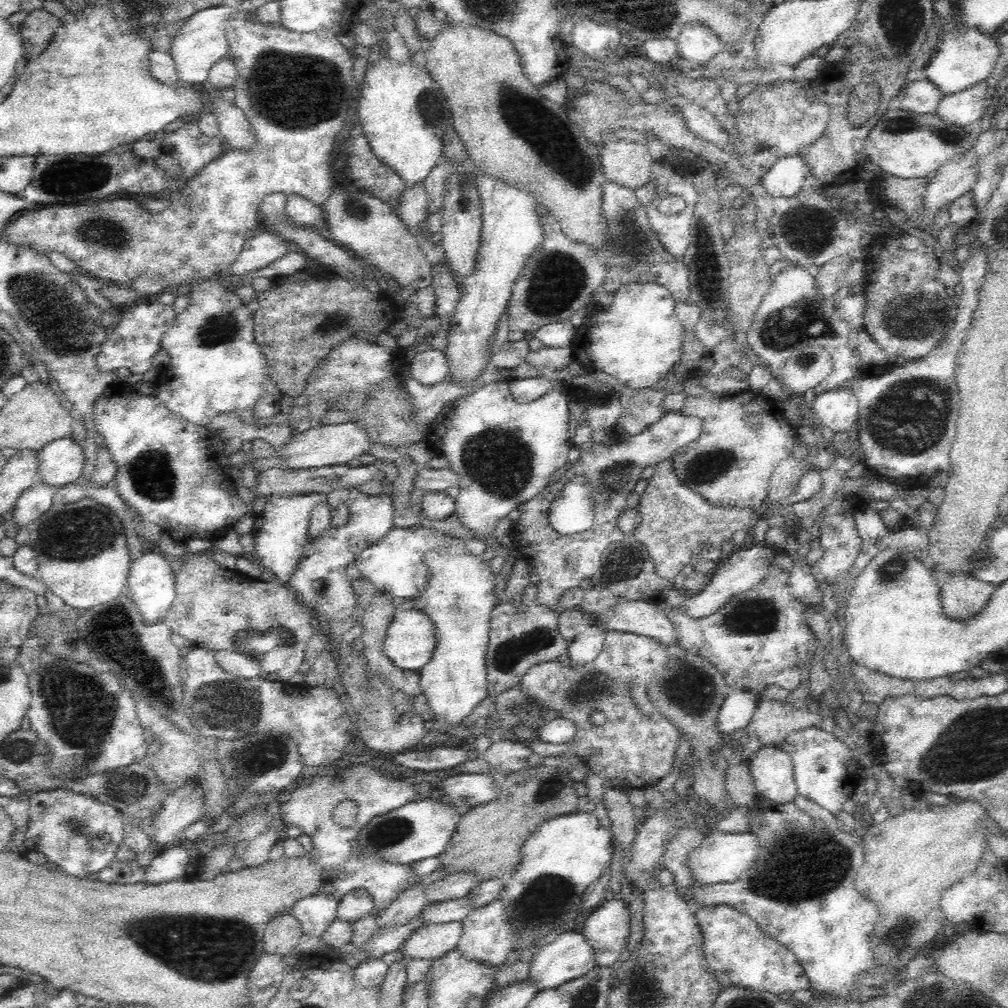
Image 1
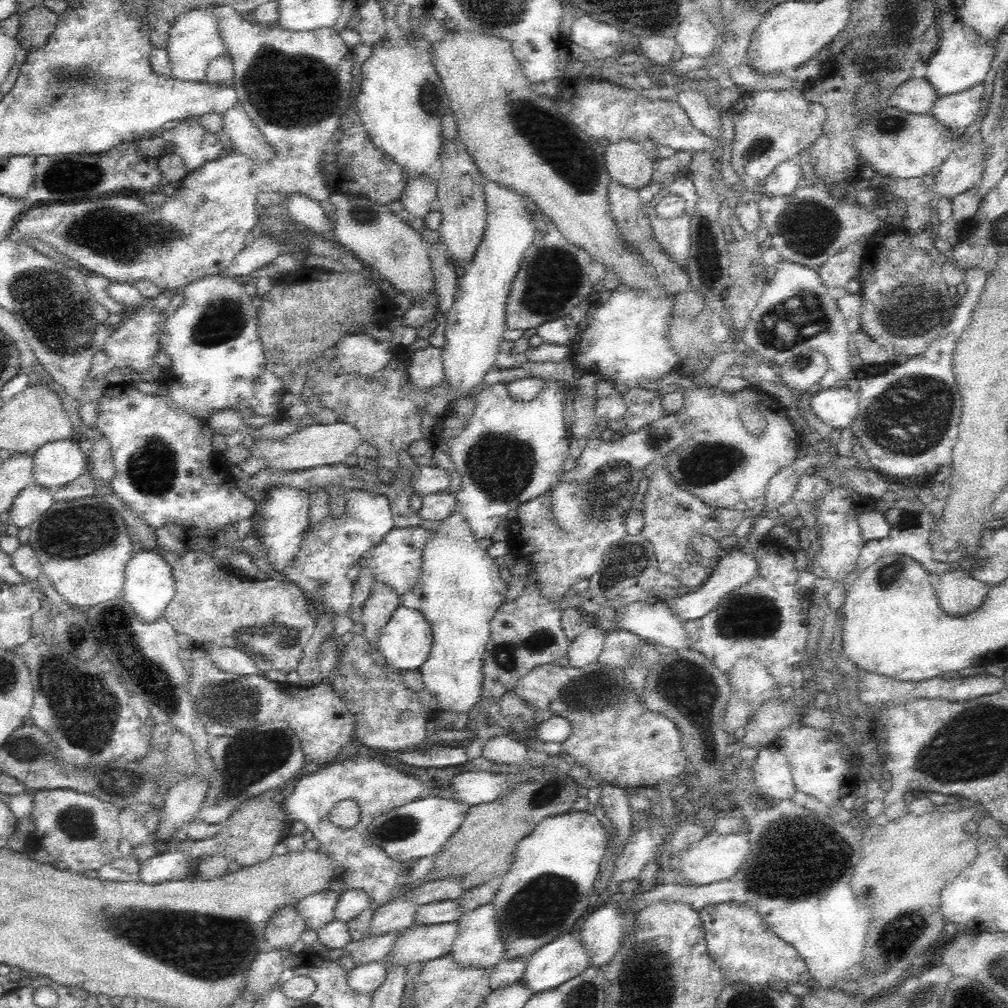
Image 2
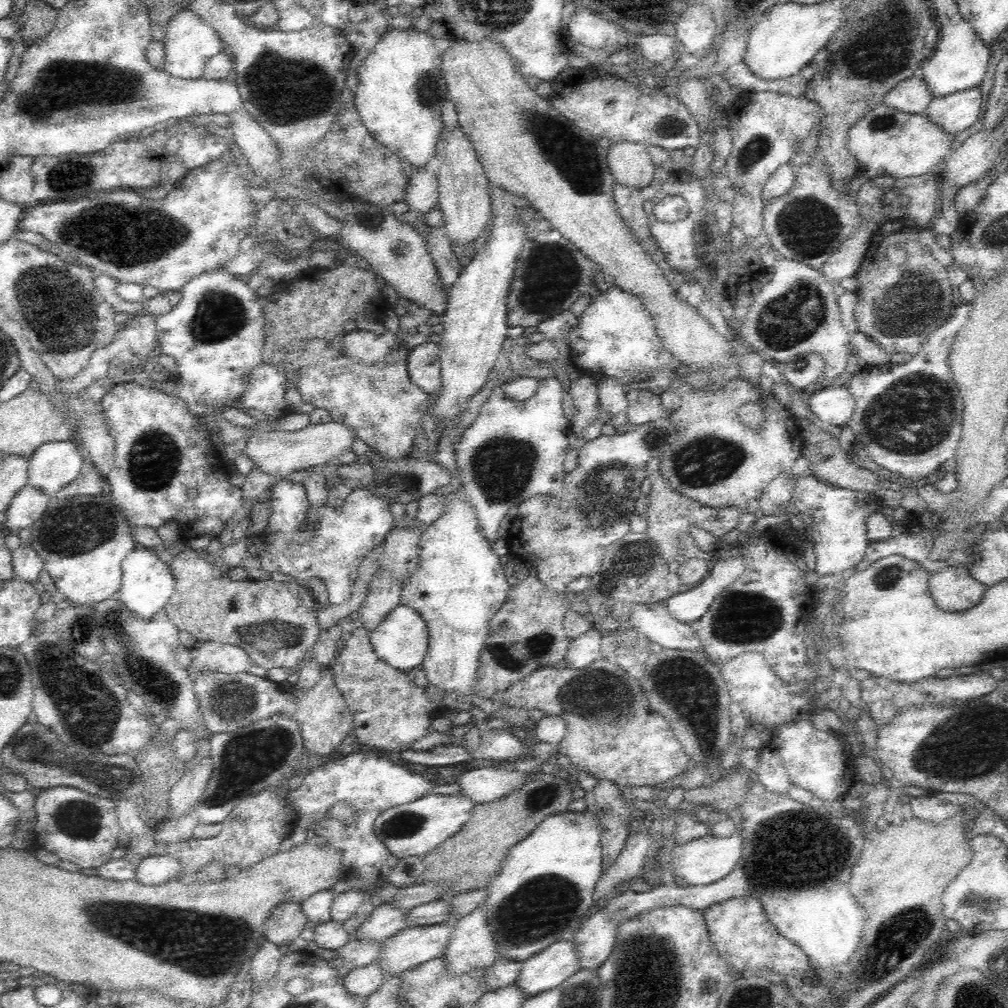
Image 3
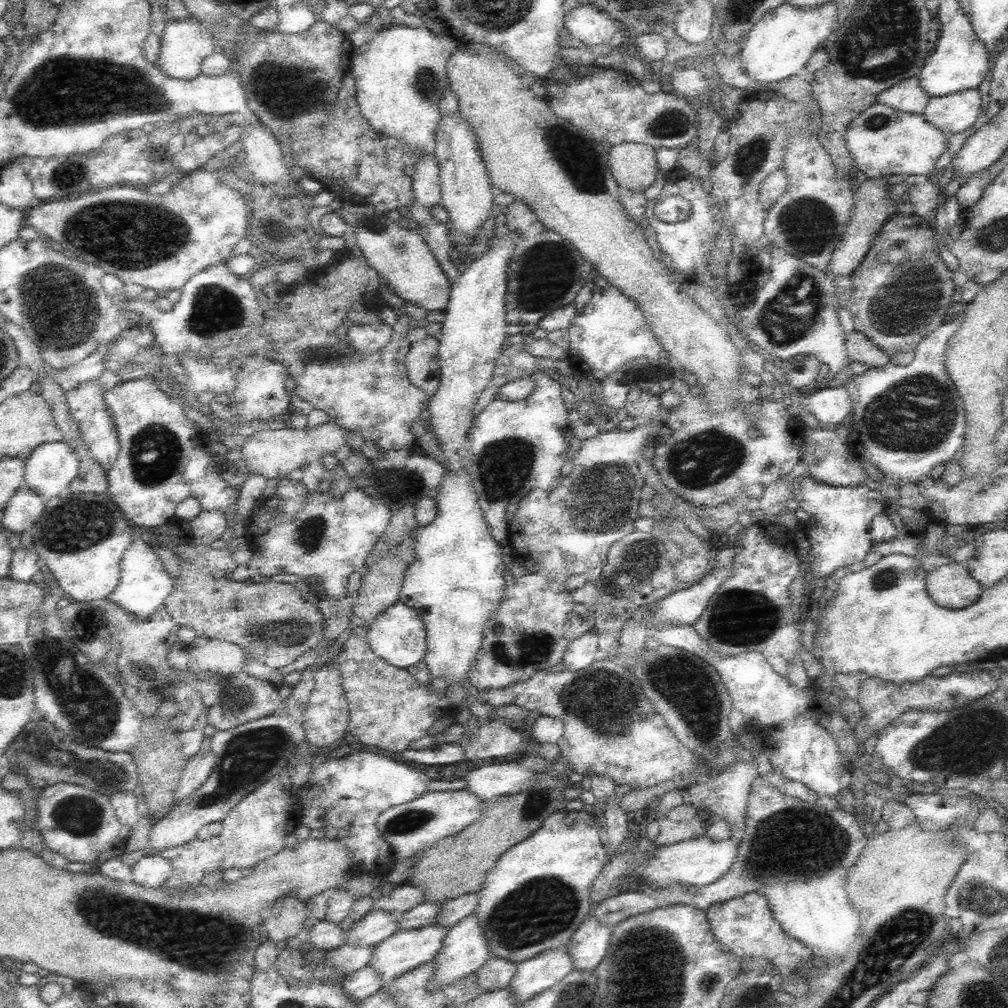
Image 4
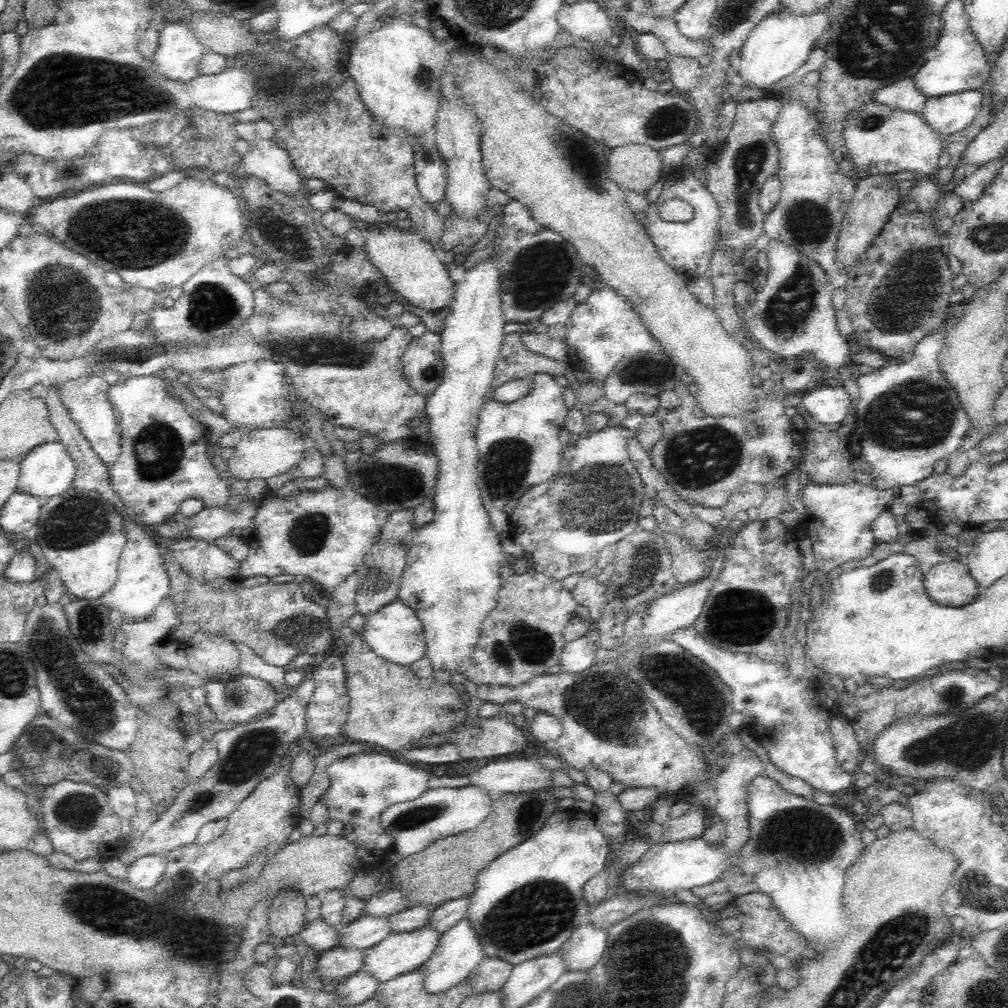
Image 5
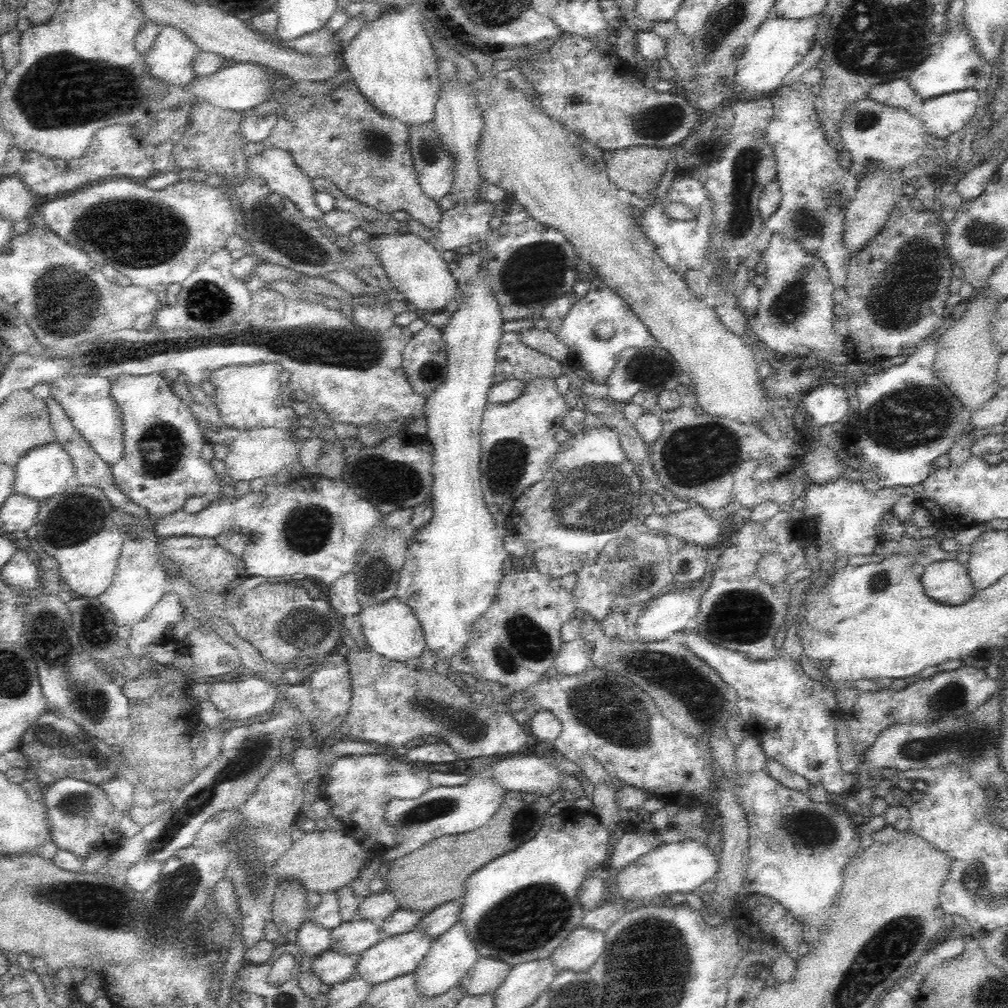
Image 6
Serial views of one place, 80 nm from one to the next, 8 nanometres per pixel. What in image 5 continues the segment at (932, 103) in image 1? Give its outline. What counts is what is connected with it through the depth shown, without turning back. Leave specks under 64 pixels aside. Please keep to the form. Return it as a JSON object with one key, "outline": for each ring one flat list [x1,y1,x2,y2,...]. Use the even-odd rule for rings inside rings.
{"outline":[[904,78,894,82,892,86,884,86,874,92,873,101,892,109,907,110,920,113,927,98,916,88,912,78]]}

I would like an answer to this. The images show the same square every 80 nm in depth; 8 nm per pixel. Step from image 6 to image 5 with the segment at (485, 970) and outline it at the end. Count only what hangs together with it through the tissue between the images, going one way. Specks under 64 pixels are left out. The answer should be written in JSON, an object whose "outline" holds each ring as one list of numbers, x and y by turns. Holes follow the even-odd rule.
{"outline":[[486,957,480,960,471,973,468,981,472,986,474,993,498,992,508,981,513,964,510,964,500,958]]}

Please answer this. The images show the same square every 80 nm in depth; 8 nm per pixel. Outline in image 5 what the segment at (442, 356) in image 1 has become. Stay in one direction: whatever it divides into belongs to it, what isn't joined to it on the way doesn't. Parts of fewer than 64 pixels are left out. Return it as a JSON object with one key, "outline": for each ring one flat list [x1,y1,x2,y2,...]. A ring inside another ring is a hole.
{"outline":[[426,329,420,337,414,337,401,359,412,389,427,398,440,384,444,374,439,333]]}

